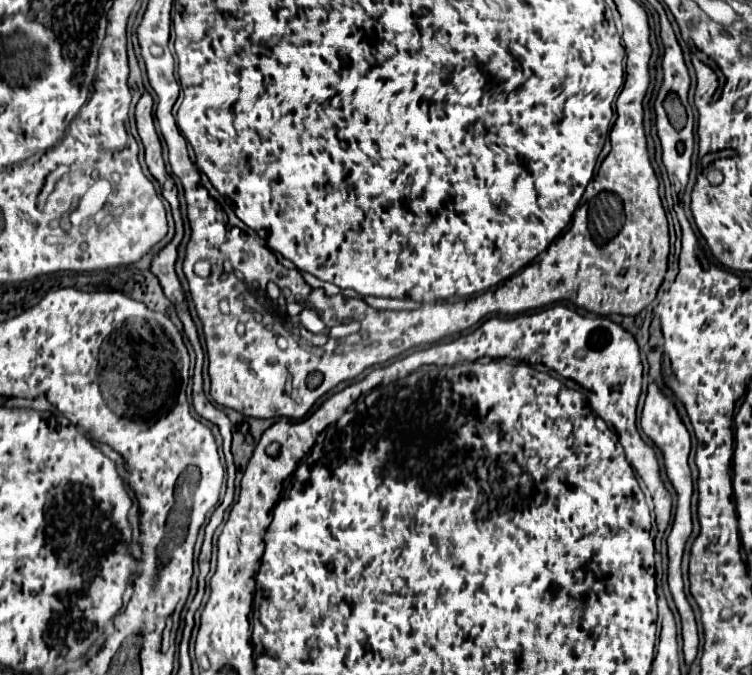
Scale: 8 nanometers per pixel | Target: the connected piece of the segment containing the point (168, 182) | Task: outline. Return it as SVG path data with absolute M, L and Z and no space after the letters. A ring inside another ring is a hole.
M145 92L141 96L141 100L137 102L137 108L135 108L137 132L139 132L139 138L141 138L143 146L145 146L145 162L147 162L147 168L153 174L153 178L161 184L161 192L163 192L165 200L171 204L173 218L175 218L175 228L183 228L181 210L179 210L179 198L177 198L177 188L175 188L173 178L167 174L165 164L163 164L163 158L161 158L161 142L159 142L157 132L155 132L155 126L153 126L151 108L153 108L153 100Z

